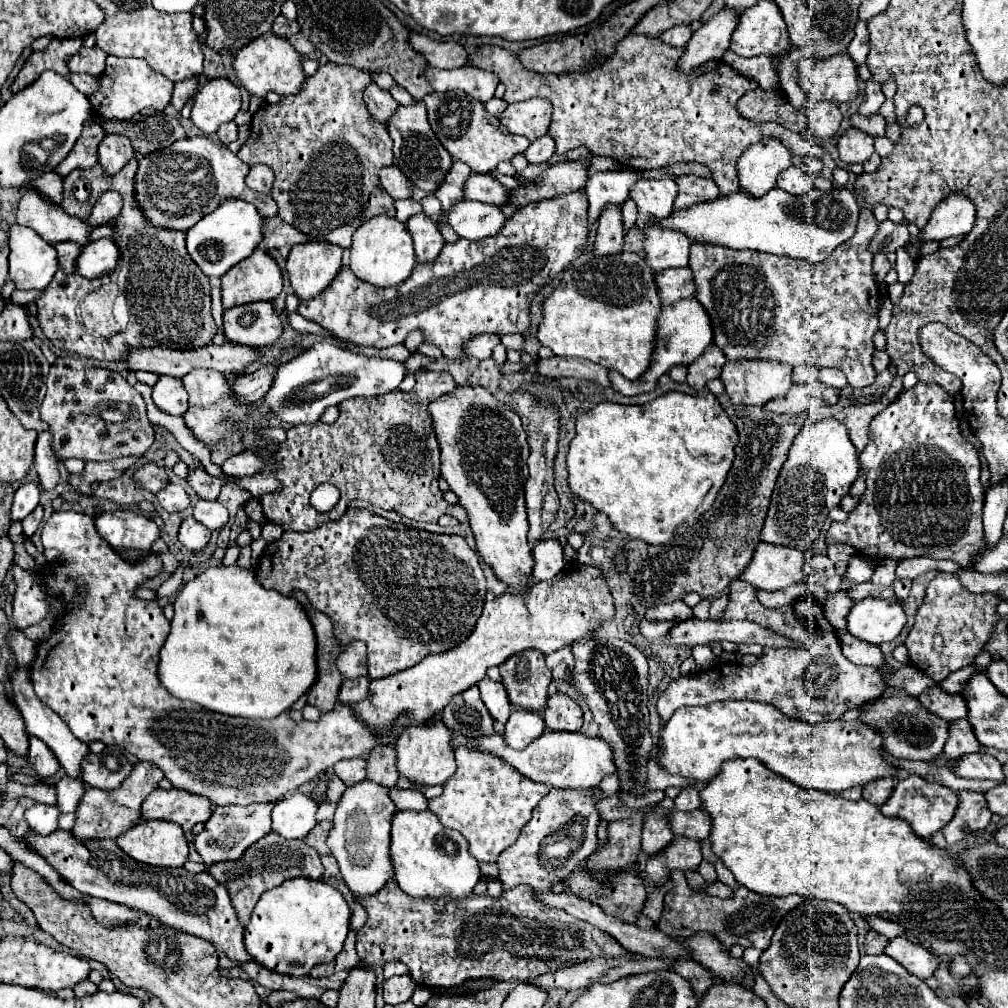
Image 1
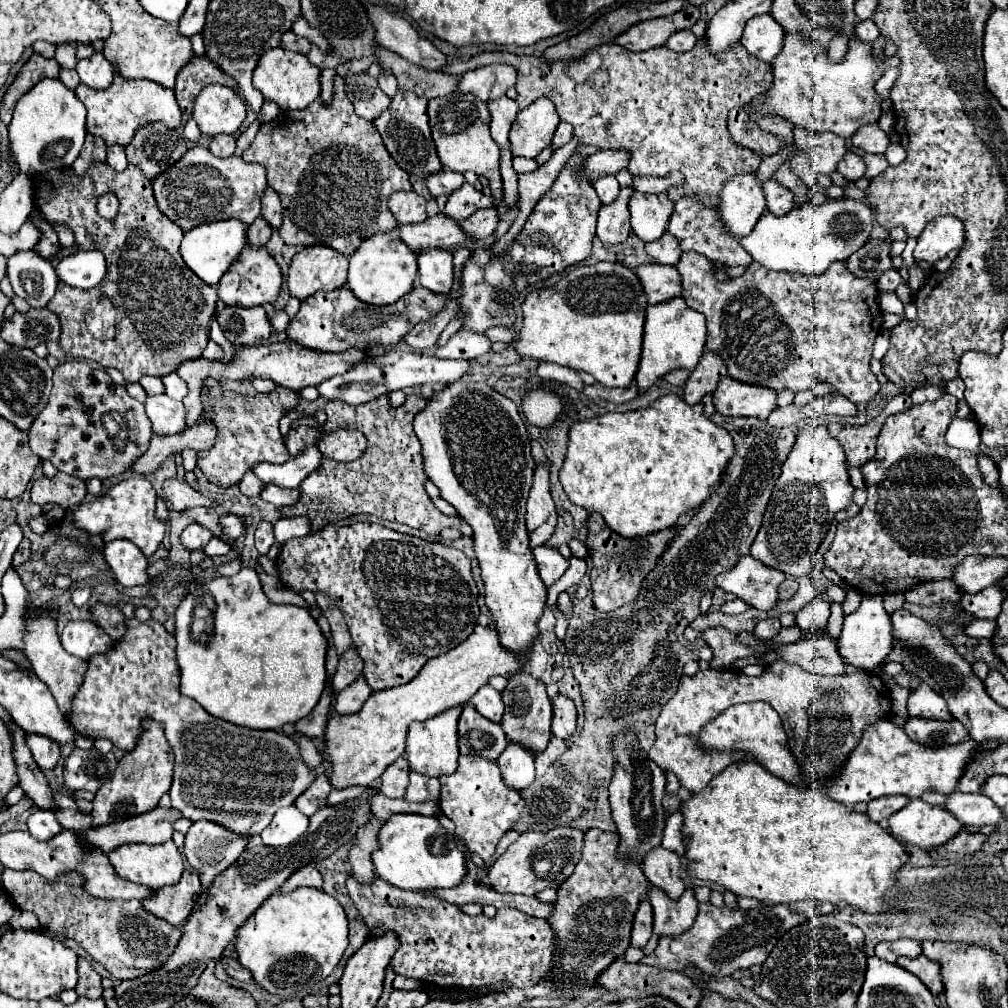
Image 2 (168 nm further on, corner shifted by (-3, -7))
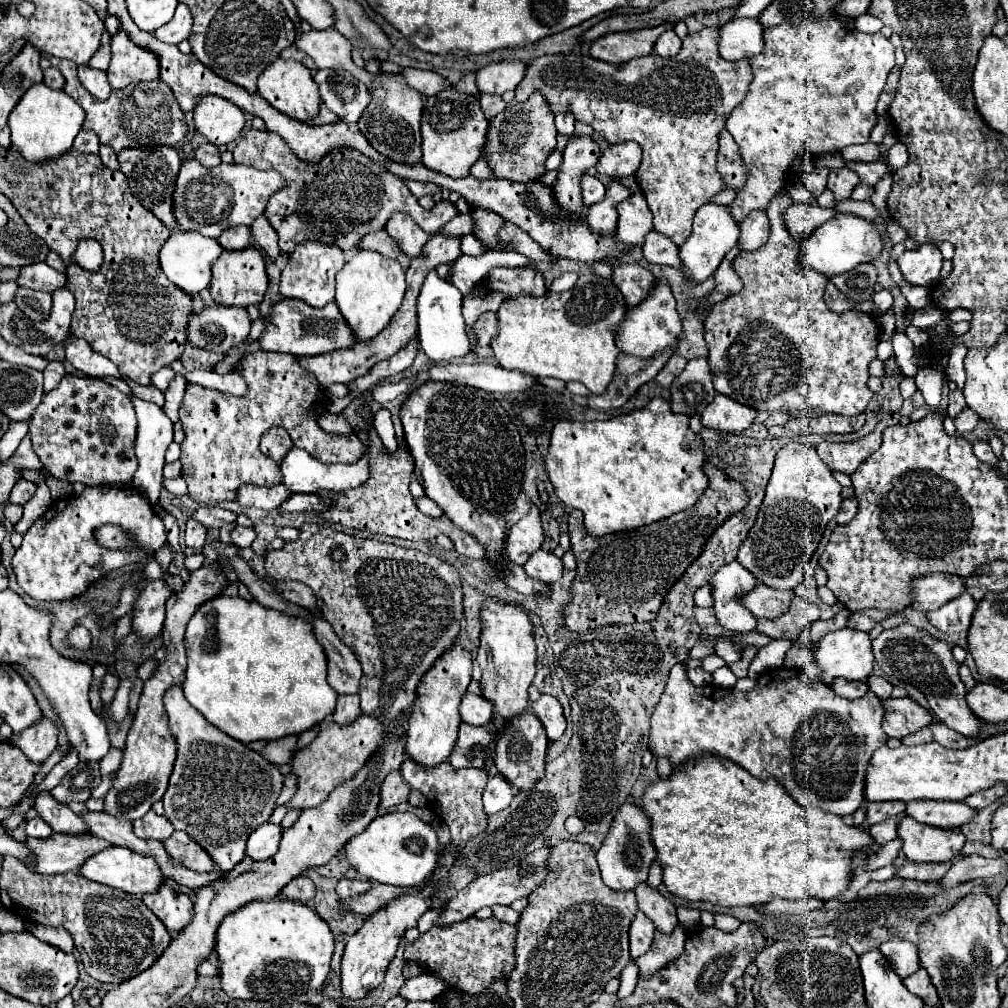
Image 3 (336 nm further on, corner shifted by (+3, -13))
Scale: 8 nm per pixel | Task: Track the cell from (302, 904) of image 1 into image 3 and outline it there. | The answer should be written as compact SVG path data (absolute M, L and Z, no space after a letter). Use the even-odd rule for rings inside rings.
M289 899L255 901L223 919L217 929L215 951L219 955L221 983L223 989L235 999L295 999L311 989L321 989L327 975L335 949L335 939L329 923L319 913L303 903Z

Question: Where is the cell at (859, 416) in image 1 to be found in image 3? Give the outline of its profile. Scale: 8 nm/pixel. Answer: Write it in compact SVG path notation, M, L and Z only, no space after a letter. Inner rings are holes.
M891 411L877 423L875 431L871 431L869 435L865 435L853 443L821 441L817 445L817 453L827 463L827 467L831 467L833 471L841 471L841 473L851 475L873 451L879 449L883 429L889 425L897 425L899 419L901 419L901 415L897 411Z

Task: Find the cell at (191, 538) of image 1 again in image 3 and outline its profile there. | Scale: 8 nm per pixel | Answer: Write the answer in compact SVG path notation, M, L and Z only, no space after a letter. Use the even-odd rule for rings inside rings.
M189 519L187 527L185 527L185 543L187 543L187 547L191 547L195 551L201 551L203 545L205 545L205 533L207 533L207 529L203 525L199 525L199 521Z

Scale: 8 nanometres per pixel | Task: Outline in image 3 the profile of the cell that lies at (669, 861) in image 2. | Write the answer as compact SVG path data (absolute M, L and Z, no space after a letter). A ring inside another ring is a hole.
M647 881L639 883L635 887L639 911L643 911L661 933L671 933L673 927L677 925L677 915L675 915L675 905L671 899L663 897L659 889L651 887Z

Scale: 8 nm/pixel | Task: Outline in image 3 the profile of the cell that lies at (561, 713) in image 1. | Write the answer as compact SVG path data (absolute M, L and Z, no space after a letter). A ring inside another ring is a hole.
M541 695L533 705L531 705L533 713L541 719L545 733L549 737L549 741L557 741L563 731L565 731L565 715L563 715L563 707L559 705L559 701L551 695Z

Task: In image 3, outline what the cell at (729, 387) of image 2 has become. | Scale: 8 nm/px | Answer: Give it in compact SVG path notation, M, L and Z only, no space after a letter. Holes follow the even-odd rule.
M717 393L713 403L709 403L701 413L701 423L703 427L709 427L709 429L741 433L753 425L755 415L757 415L757 409L741 405L731 397Z

